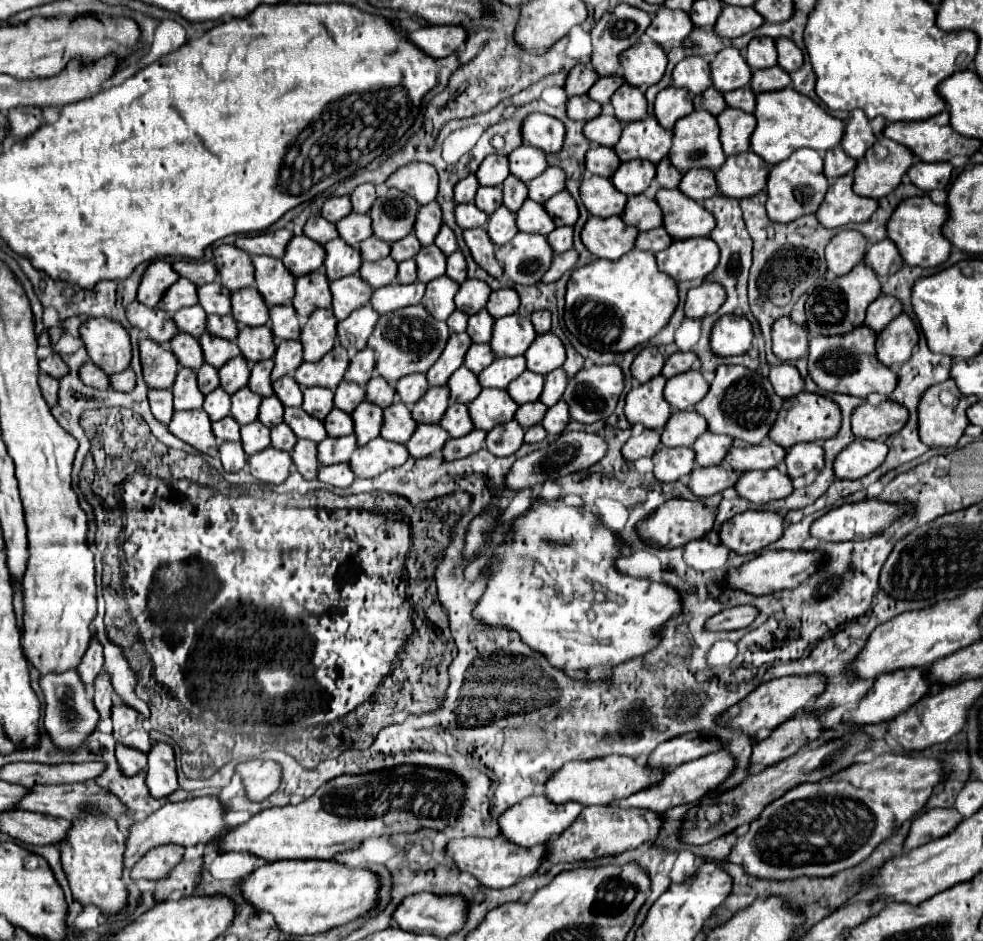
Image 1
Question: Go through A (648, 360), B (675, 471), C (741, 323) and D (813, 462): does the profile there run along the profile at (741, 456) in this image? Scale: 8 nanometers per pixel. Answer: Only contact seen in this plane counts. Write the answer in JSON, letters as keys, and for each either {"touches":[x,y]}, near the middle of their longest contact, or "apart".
{"A":"apart","B":"apart","C":"apart","D":{"touches":[784,458]}}

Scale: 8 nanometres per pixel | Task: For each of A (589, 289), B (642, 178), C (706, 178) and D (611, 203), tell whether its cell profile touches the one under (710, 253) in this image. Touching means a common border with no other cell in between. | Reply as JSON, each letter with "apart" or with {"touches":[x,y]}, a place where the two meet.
{"A":{"touches":[661,270]},"B":"apart","C":"apart","D":"apart"}

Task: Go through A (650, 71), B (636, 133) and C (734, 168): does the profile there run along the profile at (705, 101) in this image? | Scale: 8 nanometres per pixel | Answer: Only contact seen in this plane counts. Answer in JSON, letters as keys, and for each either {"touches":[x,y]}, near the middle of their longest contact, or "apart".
{"A":"apart","B":"apart","C":"apart"}

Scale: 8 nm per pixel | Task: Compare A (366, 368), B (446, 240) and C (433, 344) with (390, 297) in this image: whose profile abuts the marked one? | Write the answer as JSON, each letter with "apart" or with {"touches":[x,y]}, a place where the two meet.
{"A":"apart","B":"apart","C":{"touches":[400,308]}}

